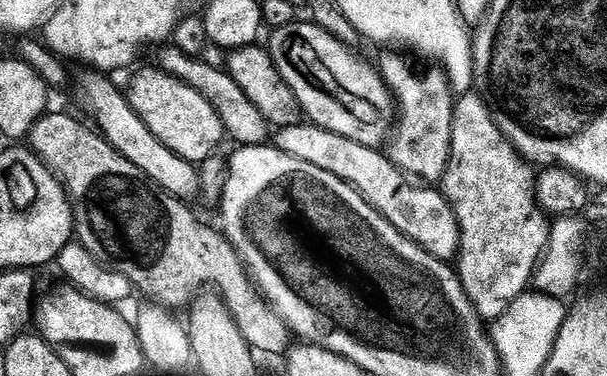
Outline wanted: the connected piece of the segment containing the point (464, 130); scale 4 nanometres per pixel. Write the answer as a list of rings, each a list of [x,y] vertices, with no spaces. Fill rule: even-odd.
[[[470,91],[469,94],[456,100],[452,119],[450,157],[439,187],[456,215],[457,227],[460,231],[455,270],[461,279],[464,295],[472,301],[474,309],[483,320],[497,320],[517,298],[526,294],[534,278],[534,272],[538,268],[539,260],[545,255],[546,248],[549,246],[551,223],[545,212],[537,206],[534,168],[526,163],[514,147],[506,141],[505,135],[493,123],[488,104],[485,104],[480,95],[474,92]],[[477,251],[483,251],[483,255],[487,255],[487,251],[513,251],[513,253],[505,253],[509,257],[497,257],[499,259],[497,267],[515,265],[515,267],[521,267],[523,271],[481,273],[475,269]]]

